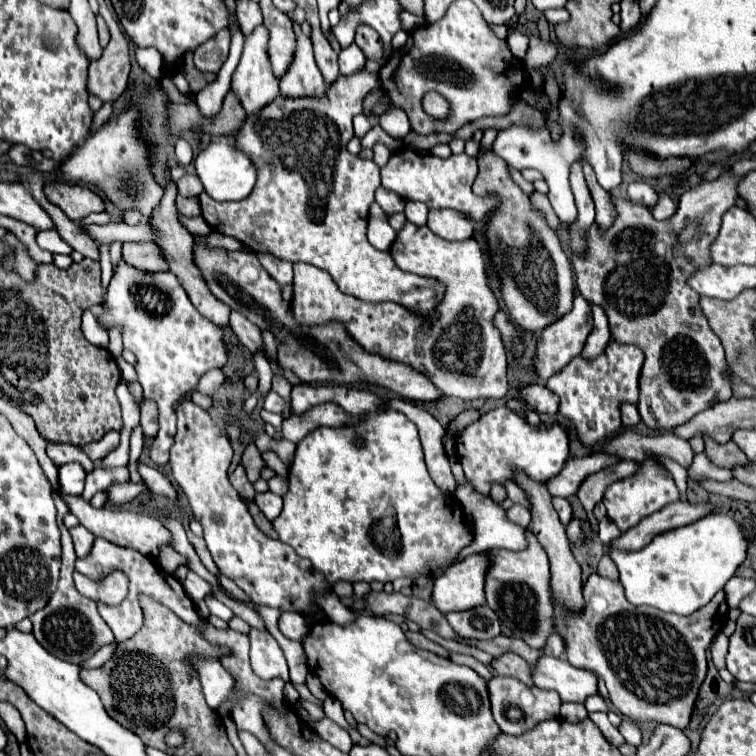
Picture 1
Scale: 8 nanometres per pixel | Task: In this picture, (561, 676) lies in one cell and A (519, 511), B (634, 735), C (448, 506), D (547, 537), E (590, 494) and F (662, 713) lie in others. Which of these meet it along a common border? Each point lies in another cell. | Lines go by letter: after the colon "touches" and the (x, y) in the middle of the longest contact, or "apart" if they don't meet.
A: apart
B: apart
C: apart
D: apart
E: apart
F: touches (576, 666)

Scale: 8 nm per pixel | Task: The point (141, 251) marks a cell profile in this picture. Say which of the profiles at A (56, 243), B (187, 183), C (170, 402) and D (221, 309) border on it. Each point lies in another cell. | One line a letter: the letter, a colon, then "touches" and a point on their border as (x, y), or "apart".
A: apart
B: apart
C: touches (142, 269)
D: touches (162, 254)

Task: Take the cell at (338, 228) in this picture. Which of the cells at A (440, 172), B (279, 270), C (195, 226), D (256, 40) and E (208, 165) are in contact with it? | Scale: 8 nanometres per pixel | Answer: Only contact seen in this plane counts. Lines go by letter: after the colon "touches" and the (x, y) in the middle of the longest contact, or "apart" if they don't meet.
A: touches (380, 176)
B: touches (276, 255)
C: touches (206, 222)
D: touches (262, 107)
E: touches (253, 186)

